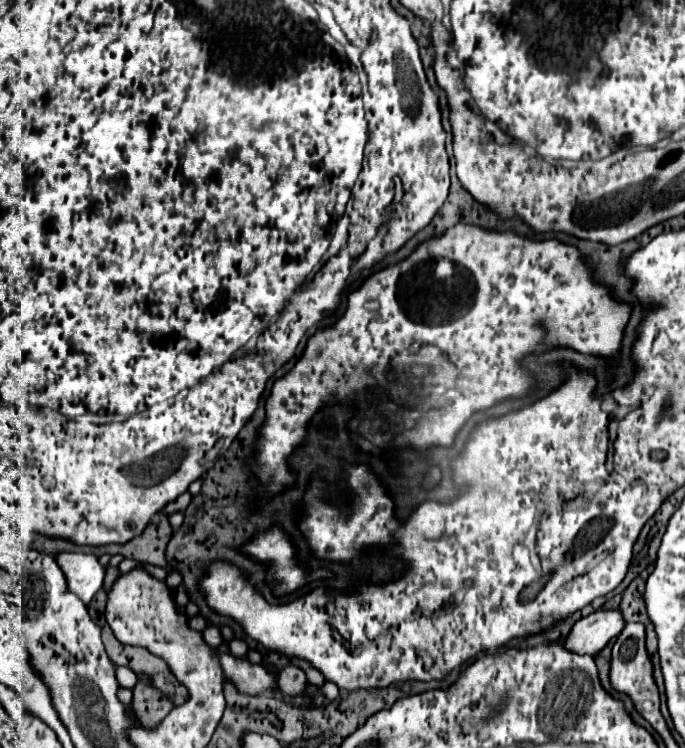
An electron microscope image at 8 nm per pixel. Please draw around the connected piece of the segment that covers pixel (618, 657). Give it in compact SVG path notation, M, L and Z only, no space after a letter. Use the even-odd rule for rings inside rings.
M630 622L626 624L626 628L620 632L614 648L612 648L612 668L610 668L610 682L614 686L614 690L628 694L638 712L654 726L654 730L664 732L668 730L662 714L660 714L660 698L658 698L658 686L654 682L654 674L652 674L652 660L646 652L646 628L640 622ZM644 704L650 704L650 708L644 708Z

